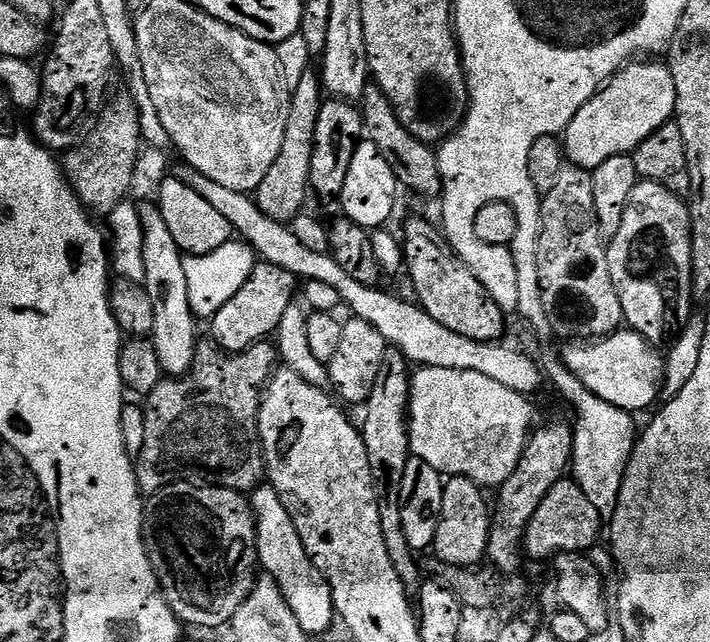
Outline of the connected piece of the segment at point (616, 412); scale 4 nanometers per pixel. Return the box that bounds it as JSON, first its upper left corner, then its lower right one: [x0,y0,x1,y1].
[534,348,638,518]

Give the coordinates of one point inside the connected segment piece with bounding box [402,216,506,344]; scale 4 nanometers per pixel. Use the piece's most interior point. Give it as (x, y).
(445, 287)

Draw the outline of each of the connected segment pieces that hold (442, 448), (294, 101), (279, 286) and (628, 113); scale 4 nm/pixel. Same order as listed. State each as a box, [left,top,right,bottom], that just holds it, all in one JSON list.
[[408,367,537,490],[254,70,326,223],[210,263,297,354],[562,62,676,169]]

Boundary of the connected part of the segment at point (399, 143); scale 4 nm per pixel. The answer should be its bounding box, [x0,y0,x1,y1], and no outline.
[360,82,443,199]

